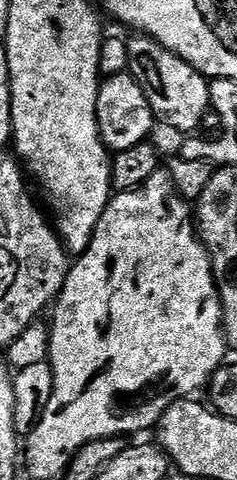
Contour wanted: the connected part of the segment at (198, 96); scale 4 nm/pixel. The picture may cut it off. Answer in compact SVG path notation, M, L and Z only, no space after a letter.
M132 37L127 40L127 72L141 86L155 118L176 131L192 133L200 127L202 117L210 108L209 80L185 59L166 49L157 39Z

